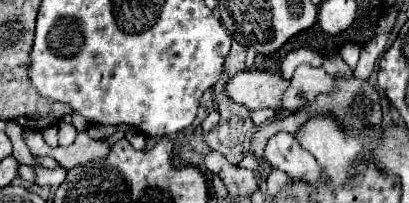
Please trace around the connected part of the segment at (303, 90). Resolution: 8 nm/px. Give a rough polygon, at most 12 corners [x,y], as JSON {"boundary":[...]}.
{"boundary":[[299,66],[283,92],[283,108],[299,110],[333,88],[323,68]]}

